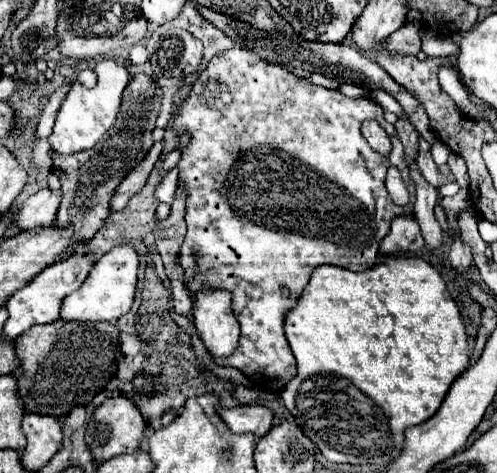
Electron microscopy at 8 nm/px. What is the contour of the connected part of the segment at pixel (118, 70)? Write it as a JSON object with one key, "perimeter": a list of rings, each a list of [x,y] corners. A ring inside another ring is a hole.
{"perimeter":[[[115,59],[97,61],[95,73],[97,73],[99,81],[93,89],[85,89],[79,83],[73,83],[67,99],[63,101],[61,111],[55,119],[53,133],[49,135],[49,143],[55,145],[55,151],[91,149],[115,123],[119,107],[121,107],[121,95],[123,95],[123,89],[127,87],[131,75],[123,65],[117,65]]]}

